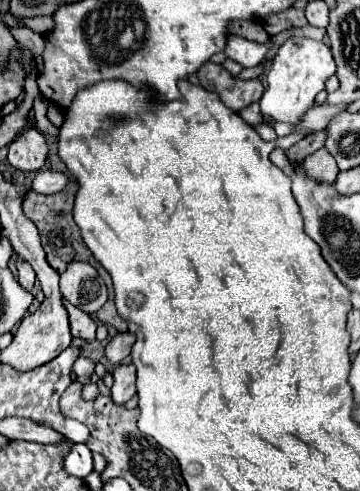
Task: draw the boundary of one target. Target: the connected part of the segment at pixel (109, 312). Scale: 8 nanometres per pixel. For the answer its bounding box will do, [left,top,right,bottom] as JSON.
[96,287,128,331]

